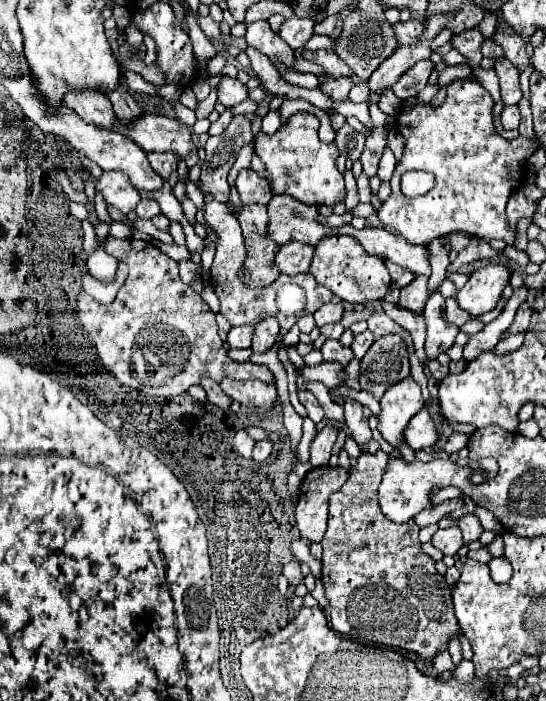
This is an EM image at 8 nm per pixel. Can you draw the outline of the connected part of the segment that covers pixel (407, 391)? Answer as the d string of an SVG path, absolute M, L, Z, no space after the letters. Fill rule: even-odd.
M408 376L392 384L392 388L384 392L380 404L382 412L380 412L378 430L392 446L396 446L404 442L402 432L410 422L410 418L424 408L420 386L412 380L412 376Z

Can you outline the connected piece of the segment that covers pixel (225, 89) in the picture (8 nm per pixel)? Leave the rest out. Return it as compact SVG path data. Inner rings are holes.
M224 76L218 84L218 102L224 104L226 108L240 104L242 100L248 98L246 86L238 78L228 78Z

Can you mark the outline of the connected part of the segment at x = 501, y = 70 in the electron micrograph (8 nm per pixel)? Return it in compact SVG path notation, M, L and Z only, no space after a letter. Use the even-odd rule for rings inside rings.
M498 58L494 64L494 70L498 72L500 78L500 92L502 92L502 102L508 104L518 104L522 98L520 90L520 70L508 60L508 58Z

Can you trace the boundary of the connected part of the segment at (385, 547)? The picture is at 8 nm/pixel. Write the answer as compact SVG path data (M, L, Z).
M382 450L376 454L362 452L344 486L330 496L328 530L322 538L322 584L328 598L330 624L336 632L354 640L402 648L418 654L426 662L434 662L438 652L448 650L452 636L460 634L460 626L454 616L452 588L448 586L446 578L436 572L434 560L422 552L422 544L418 540L418 524L414 520L406 524L394 524L380 512L376 492L388 458L390 456Z

